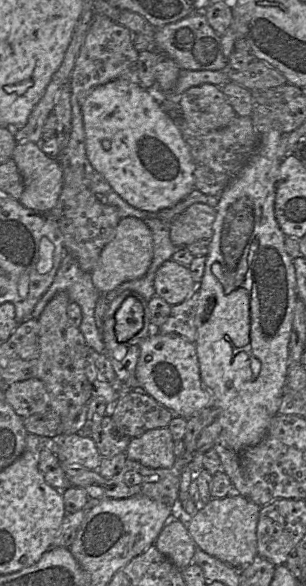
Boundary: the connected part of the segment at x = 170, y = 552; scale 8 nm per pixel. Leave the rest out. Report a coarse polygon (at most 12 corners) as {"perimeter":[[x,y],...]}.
{"perimeter":[[180,520],[166,524],[154,545],[180,570],[196,544]]}

